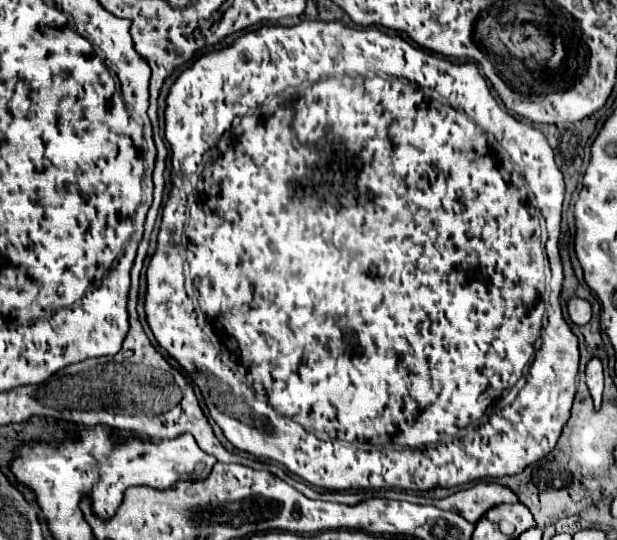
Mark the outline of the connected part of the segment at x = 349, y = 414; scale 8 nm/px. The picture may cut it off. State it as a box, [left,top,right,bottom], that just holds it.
[146,19,578,491]

